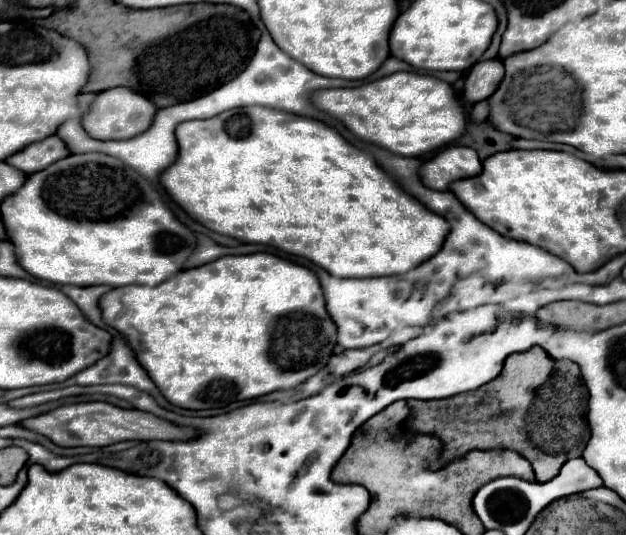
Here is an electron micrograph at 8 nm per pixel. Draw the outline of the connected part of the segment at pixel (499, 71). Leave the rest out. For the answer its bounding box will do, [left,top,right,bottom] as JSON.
[462,59,504,105]

